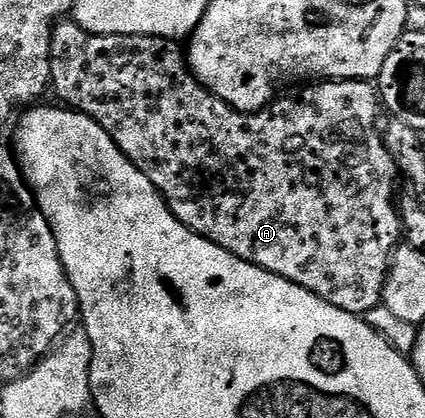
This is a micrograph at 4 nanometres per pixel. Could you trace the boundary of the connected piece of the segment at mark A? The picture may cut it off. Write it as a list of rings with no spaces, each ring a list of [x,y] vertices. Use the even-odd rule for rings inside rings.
[[[61,20],[61,21],[59,21],[59,22],[57,22],[57,23],[56,23],[56,25],[55,25],[55,26],[53,26],[53,27],[52,27],[52,43],[51,43],[51,44],[50,44],[50,60],[51,60],[51,61],[52,61],[52,81],[51,81],[51,83],[50,83],[50,86],[51,86],[51,89],[52,89],[52,90],[53,90],[53,91],[54,91],[54,90],[55,90],[55,89],[56,89],[56,94],[57,94],[57,96],[58,96],[58,97],[60,97],[60,98],[61,98],[61,99],[60,99],[60,98],[57,98],[57,99],[59,99],[59,101],[60,101],[60,102],[61,102],[61,103],[64,103],[64,104],[67,104],[67,105],[68,105],[68,106],[69,106],[69,107],[71,107],[71,109],[73,109],[73,110],[78,110],[78,111],[80,111],[80,113],[81,113],[81,114],[87,114],[87,115],[88,115],[88,117],[89,117],[89,118],[92,118],[92,119],[94,119],[94,121],[96,121],[96,122],[97,122],[97,124],[98,124],[98,125],[99,125],[99,126],[101,126],[101,128],[103,128],[103,129],[104,129],[104,131],[105,131],[105,132],[107,132],[107,134],[108,134],[108,135],[110,135],[110,136],[111,136],[111,138],[112,138],[112,139],[113,139],[113,140],[114,140],[114,144],[118,144],[118,148],[119,148],[119,149],[120,149],[120,150],[121,150],[121,152],[123,152],[123,154],[125,154],[125,156],[126,156],[126,157],[127,157],[127,158],[129,158],[129,160],[130,160],[130,161],[132,161],[132,162],[133,162],[133,164],[134,164],[134,165],[136,165],[136,166],[137,166],[137,167],[138,167],[138,169],[139,169],[139,170],[140,170],[140,171],[141,171],[141,172],[142,172],[142,173],[143,173],[143,174],[144,174],[144,175],[145,175],[145,176],[147,176],[147,177],[148,177],[148,179],[149,179],[149,180],[151,180],[151,181],[152,181],[152,183],[153,183],[153,184],[154,184],[154,188],[158,188],[158,192],[159,192],[159,193],[160,193],[160,195],[161,195],[161,196],[162,196],[162,197],[164,197],[164,203],[165,203],[165,204],[167,204],[167,205],[168,205],[168,207],[170,207],[170,209],[171,209],[171,210],[172,210],[172,211],[173,211],[173,212],[174,212],[174,216],[175,216],[175,217],[176,217],[176,218],[177,218],[177,220],[178,220],[178,221],[180,221],[180,222],[181,222],[181,223],[182,223],[182,224],[186,224],[186,228],[190,228],[190,229],[191,229],[191,230],[193,230],[193,231],[194,231],[194,232],[195,232],[195,233],[196,233],[196,234],[197,234],[197,235],[198,235],[198,236],[202,236],[202,237],[203,237],[203,238],[205,238],[205,239],[206,239],[206,240],[210,240],[210,241],[211,241],[211,242],[213,242],[213,243],[214,243],[214,244],[218,244],[218,248],[226,248],[226,249],[227,249],[227,250],[229,250],[229,252],[231,252],[231,253],[232,253],[232,254],[233,254],[233,255],[234,255],[234,256],[238,256],[238,257],[239,257],[239,258],[241,258],[241,259],[242,259],[242,260],[246,260],[246,261],[247,261],[247,262],[249,262],[249,263],[250,263],[250,264],[254,264],[254,265],[255,265],[255,266],[257,266],[257,267],[258,267],[258,268],[262,268],[262,269],[263,269],[263,270],[265,270],[265,271],[266,271],[266,272],[270,272],[270,273],[271,273],[271,274],[277,274],[277,275],[278,275],[278,276],[282,276],[282,277],[283,277],[283,278],[284,278],[284,279],[285,279],[285,280],[287,280],[287,281],[288,281],[288,282],[293,282],[293,283],[294,283],[294,284],[298,284],[298,285],[299,285],[299,286],[301,286],[301,287],[302,287],[302,288],[306,288],[306,289],[307,289],[307,290],[308,290],[308,291],[310,291],[310,293],[311,293],[311,294],[316,294],[316,295],[317,295],[317,296],[318,296],[318,297],[319,297],[319,298],[321,298],[321,299],[322,299],[322,300],[326,300],[326,301],[327,301],[327,302],[329,302],[329,303],[330,303],[330,304],[331,304],[331,306],[333,306],[333,307],[334,307],[334,308],[342,308],[342,312],[350,312],[350,313],[351,313],[351,314],[355,314],[355,315],[357,315],[357,316],[368,316],[368,313],[370,313],[370,312],[371,312],[371,310],[372,310],[372,309],[374,309],[374,308],[375,308],[375,306],[377,306],[377,307],[379,307],[379,306],[380,306],[380,305],[381,305],[381,303],[383,303],[383,301],[384,301],[384,285],[385,285],[385,284],[386,284],[386,280],[387,280],[387,279],[388,279],[388,271],[389,271],[389,270],[391,270],[391,268],[392,268],[392,256],[393,256],[393,254],[395,254],[395,252],[396,252],[396,247],[397,247],[397,246],[399,246],[399,245],[401,245],[401,242],[402,242],[402,227],[401,227],[401,225],[400,225],[400,215],[399,215],[399,213],[398,213],[398,210],[397,210],[397,207],[396,207],[396,206],[395,206],[395,205],[394,205],[394,198],[393,198],[393,202],[392,202],[392,189],[394,189],[394,188],[395,188],[395,186],[396,186],[396,178],[397,178],[397,182],[398,182],[398,171],[397,171],[397,168],[396,168],[396,161],[395,161],[395,160],[394,160],[394,156],[390,156],[390,152],[389,152],[389,151],[388,151],[388,149],[387,149],[387,148],[386,148],[386,144],[385,144],[385,143],[384,143],[384,136],[383,136],[383,133],[382,133],[382,121],[381,121],[381,122],[380,122],[380,114],[381,114],[381,115],[382,115],[382,103],[381,103],[381,101],[380,101],[380,92],[379,92],[379,89],[377,89],[377,87],[376,87],[376,86],[375,86],[375,85],[373,85],[373,83],[372,83],[372,82],[371,82],[371,81],[368,81],[368,80],[320,80],[320,81],[317,81],[317,82],[316,82],[316,83],[315,83],[315,84],[308,84],[308,85],[305,85],[305,86],[308,86],[308,87],[306,87],[306,88],[305,88],[305,90],[304,90],[304,91],[302,91],[302,92],[301,92],[301,94],[296,94],[296,95],[294,95],[294,96],[293,96],[293,98],[283,98],[283,96],[280,96],[280,97],[277,97],[277,98],[276,98],[276,99],[275,99],[275,100],[273,100],[273,101],[272,101],[272,103],[270,103],[270,105],[268,105],[268,106],[266,106],[266,107],[264,107],[264,109],[262,109],[262,110],[258,110],[258,111],[256,111],[256,113],[254,113],[254,114],[243,114],[243,113],[242,113],[242,112],[241,112],[241,110],[236,110],[236,109],[234,109],[234,108],[233,108],[233,106],[231,106],[231,105],[230,105],[230,104],[226,104],[226,100],[222,100],[222,99],[221,99],[221,98],[219,98],[219,97],[218,97],[218,96],[214,96],[214,95],[213,95],[213,94],[212,94],[212,93],[210,93],[210,91],[209,91],[209,90],[207,90],[207,89],[206,89],[206,88],[205,88],[205,86],[201,86],[201,85],[200,85],[200,81],[198,81],[198,79],[196,79],[196,77],[195,77],[195,76],[194,76],[194,75],[193,75],[193,74],[192,74],[192,67],[191,67],[191,66],[189,66],[189,65],[188,65],[188,60],[187,60],[187,57],[186,57],[186,50],[185,50],[185,47],[184,47],[184,46],[183,46],[183,45],[181,45],[181,43],[180,43],[180,42],[179,42],[179,41],[176,41],[176,40],[173,40],[173,39],[170,39],[170,38],[159,38],[159,37],[158,37],[158,36],[154,36],[154,35],[153,35],[153,34],[91,34],[91,33],[90,33],[90,32],[89,32],[89,31],[88,31],[88,30],[83,30],[83,29],[82,29],[82,28],[81,28],[81,26],[79,26],[79,24],[77,24],[77,23],[76,23],[76,21],[75,21],[75,20]]]

